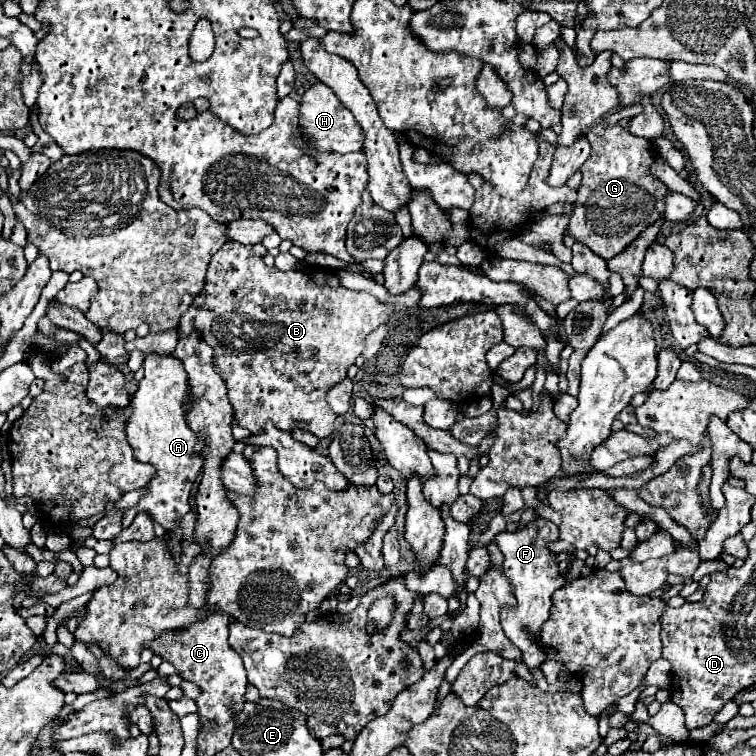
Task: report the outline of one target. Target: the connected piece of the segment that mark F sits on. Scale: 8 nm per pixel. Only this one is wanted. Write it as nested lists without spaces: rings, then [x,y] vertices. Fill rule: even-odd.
[[[537,516],[525,528],[517,530],[517,532],[503,530],[493,540],[505,556],[503,572],[509,578],[509,582],[513,584],[513,594],[517,598],[515,608],[501,610],[501,626],[507,634],[507,638],[511,638],[511,642],[515,642],[515,646],[523,652],[523,662],[529,668],[537,668],[543,662],[543,652],[535,644],[535,638],[539,636],[543,622],[549,618],[551,594],[557,588],[565,586],[565,582],[567,582],[565,576],[559,572],[557,554],[549,550],[549,542],[559,540],[559,526]]]

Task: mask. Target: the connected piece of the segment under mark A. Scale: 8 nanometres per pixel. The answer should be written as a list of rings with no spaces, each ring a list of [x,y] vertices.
[[[147,354],[143,362],[145,378],[139,382],[135,396],[131,398],[133,414],[127,424],[127,440],[141,462],[151,462],[157,466],[157,476],[147,484],[149,494],[141,498],[139,510],[149,512],[149,516],[159,522],[167,532],[179,526],[181,518],[191,512],[189,494],[203,468],[203,448],[207,444],[205,436],[193,432],[187,424],[187,402],[191,400],[191,386],[183,362],[173,354]]]

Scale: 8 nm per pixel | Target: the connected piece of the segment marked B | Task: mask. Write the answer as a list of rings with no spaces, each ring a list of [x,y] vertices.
[[[227,242],[223,244],[223,248],[211,258],[209,268],[207,268],[207,286],[203,288],[203,294],[199,294],[199,298],[195,298],[195,302],[191,304],[191,308],[183,314],[179,328],[183,334],[199,334],[203,338],[205,334],[205,342],[213,348],[213,366],[215,370],[221,374],[223,382],[227,384],[229,390],[229,402],[235,410],[235,420],[239,426],[247,428],[251,434],[263,434],[263,426],[267,422],[271,422],[275,428],[279,430],[295,430],[295,428],[303,428],[313,432],[317,438],[325,438],[335,430],[335,418],[337,414],[331,410],[331,406],[325,400],[327,390],[337,384],[343,376],[347,376],[347,368],[355,362],[355,358],[363,352],[365,348],[365,338],[379,328],[383,322],[387,322],[393,314],[393,306],[377,300],[373,294],[369,292],[357,292],[357,290],[349,290],[341,286],[339,276],[333,270],[327,268],[319,268],[319,266],[303,266],[301,270],[289,270],[289,272],[279,272],[277,268],[269,268],[261,256],[255,256],[251,252],[251,246],[239,244],[239,242]]]

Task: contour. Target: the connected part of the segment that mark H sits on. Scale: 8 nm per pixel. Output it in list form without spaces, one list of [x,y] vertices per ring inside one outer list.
[[[321,82],[311,86],[305,92],[305,98],[301,98],[301,126],[303,126],[303,136],[311,138],[319,150],[331,150],[339,154],[363,150],[365,134],[361,126],[355,122],[349,110],[335,98],[333,90],[329,86],[323,86]]]

